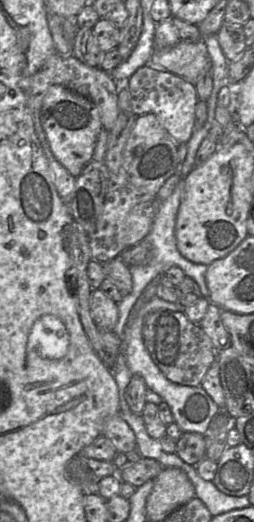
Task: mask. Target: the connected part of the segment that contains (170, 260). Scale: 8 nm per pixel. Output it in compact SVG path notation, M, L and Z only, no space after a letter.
M182 177L181 180L177 183L173 192L170 194L170 196L167 197L165 200L159 201L157 213L151 226L151 230L149 234L143 239L147 240L151 245L151 249L153 252L153 257L151 261L143 266L129 266L130 272L132 274L133 287L132 291L128 295L125 295L123 299L118 303L119 318L113 330L113 332L115 332L116 335L121 339L121 343L123 342L124 338L123 332L125 329L125 324L127 321L129 321L129 314L132 307L134 306L146 286L155 278L160 277L160 274L166 271L171 266L177 266L181 268L186 276L192 278L198 284L202 296L206 298L209 297L209 291L206 285L206 272L208 269L208 265L196 264L189 261L181 255L177 248L175 226L184 187L185 181L184 177Z

